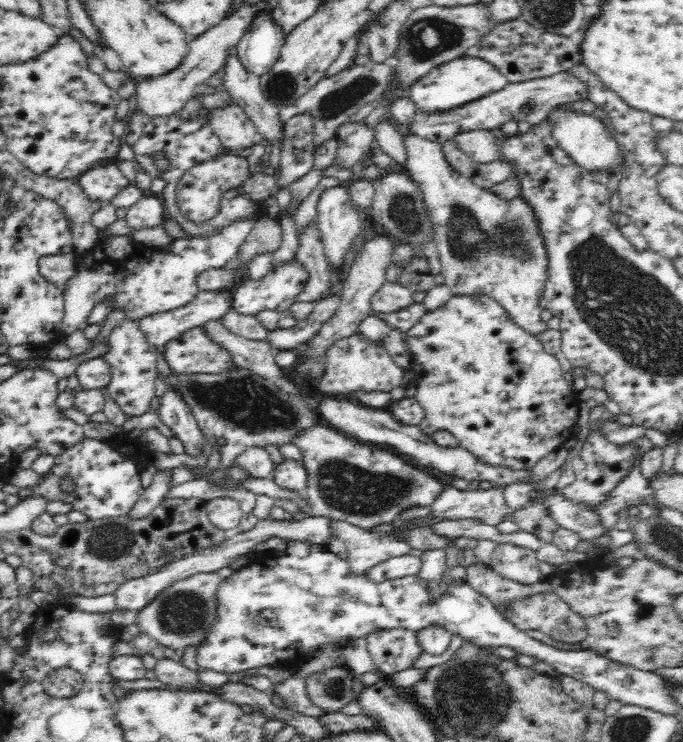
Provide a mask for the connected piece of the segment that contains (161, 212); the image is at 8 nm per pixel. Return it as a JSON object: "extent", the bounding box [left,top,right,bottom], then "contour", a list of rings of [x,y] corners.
{"extent":[124,193,166,230],"contour":[[[147,193],[127,209],[124,219],[133,230],[146,230],[161,224],[166,216],[165,206],[162,202]]]}

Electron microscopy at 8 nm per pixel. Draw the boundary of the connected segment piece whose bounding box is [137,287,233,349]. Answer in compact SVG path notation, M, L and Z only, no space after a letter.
M222 288L221 290L208 291L202 289L194 300L191 300L187 305L180 308L172 309L166 312L143 316L137 323L140 330L147 338L148 344L151 347L158 349L164 346L170 340L178 338L180 334L192 328L200 327L204 323L211 320L222 318L231 309L231 294L233 288Z

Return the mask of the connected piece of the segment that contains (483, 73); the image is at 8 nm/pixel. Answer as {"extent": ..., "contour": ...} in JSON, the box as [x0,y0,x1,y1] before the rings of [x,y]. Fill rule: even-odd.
{"extent":[408,56,509,112],"contour":[[[462,56],[435,66],[428,74],[412,83],[408,97],[416,103],[416,110],[428,112],[447,111],[487,94],[502,90],[509,80],[493,65],[481,58]]]}

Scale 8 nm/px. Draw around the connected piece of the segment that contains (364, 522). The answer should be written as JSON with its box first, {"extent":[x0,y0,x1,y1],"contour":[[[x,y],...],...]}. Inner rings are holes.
{"extent":[294,423,446,529],"contour":[[[325,423],[307,429],[299,434],[294,444],[302,452],[303,464],[308,473],[306,495],[309,501],[307,517],[327,517],[358,526],[362,529],[374,529],[379,525],[394,523],[406,510],[413,506],[431,506],[436,496],[446,488],[438,478],[410,466],[400,455],[374,448],[368,443],[361,443]]]}

